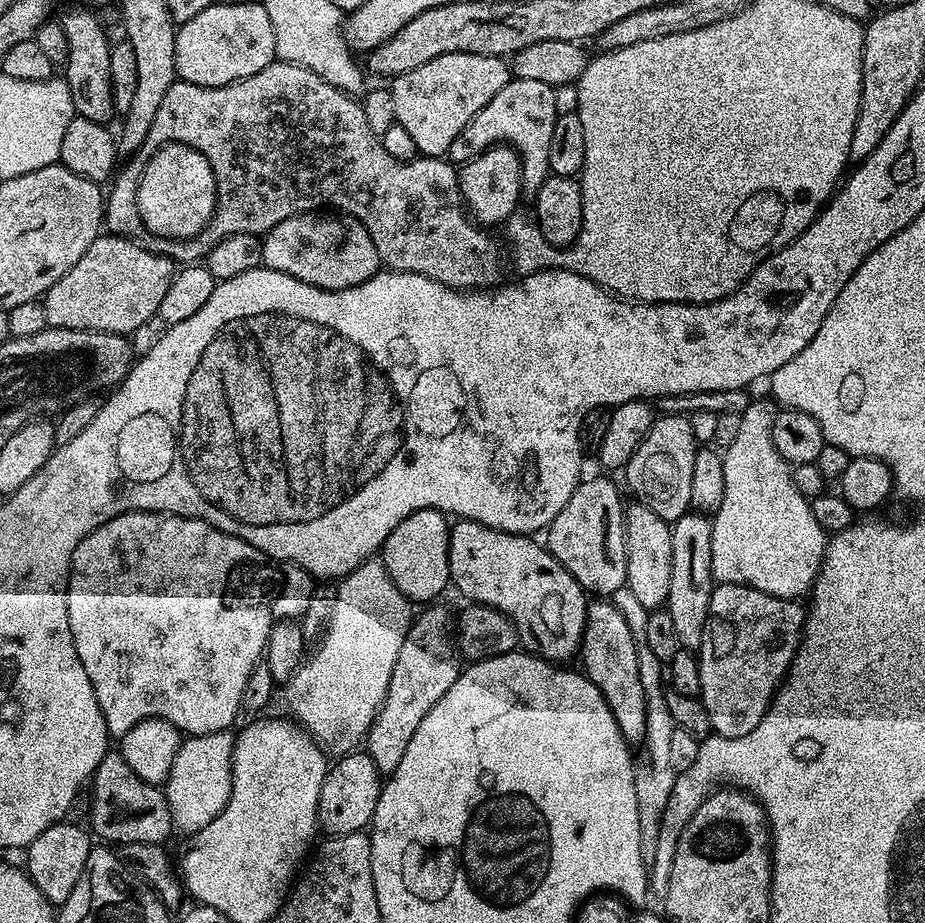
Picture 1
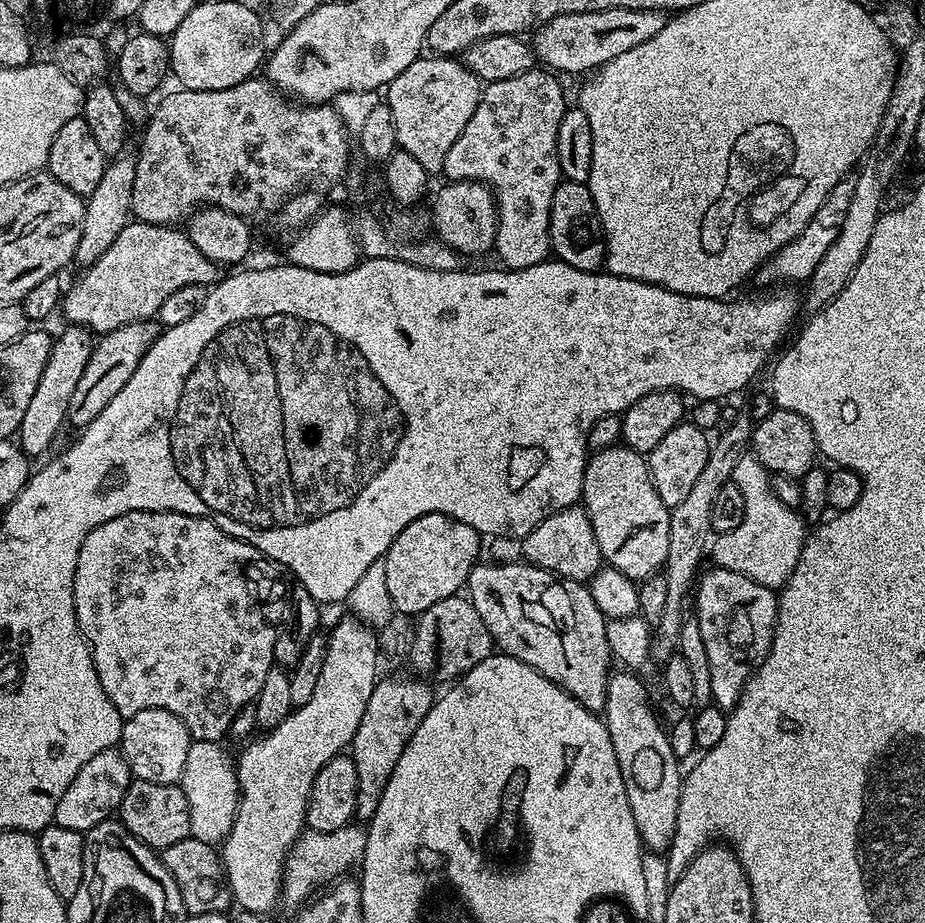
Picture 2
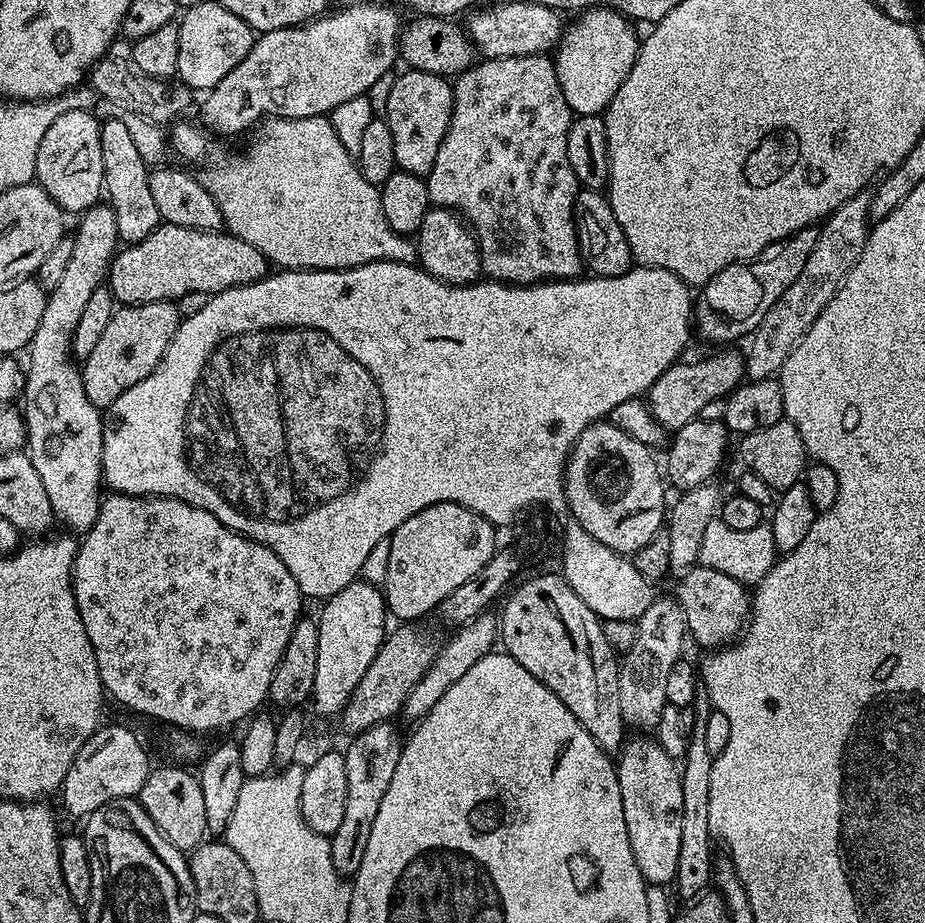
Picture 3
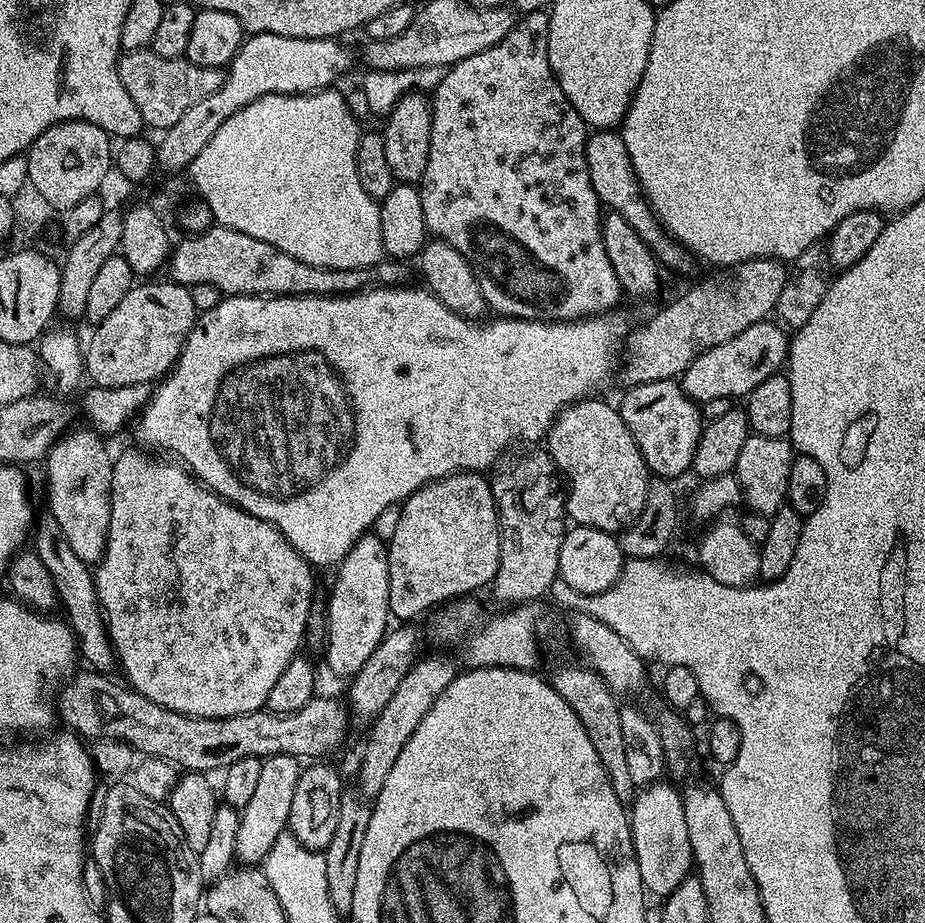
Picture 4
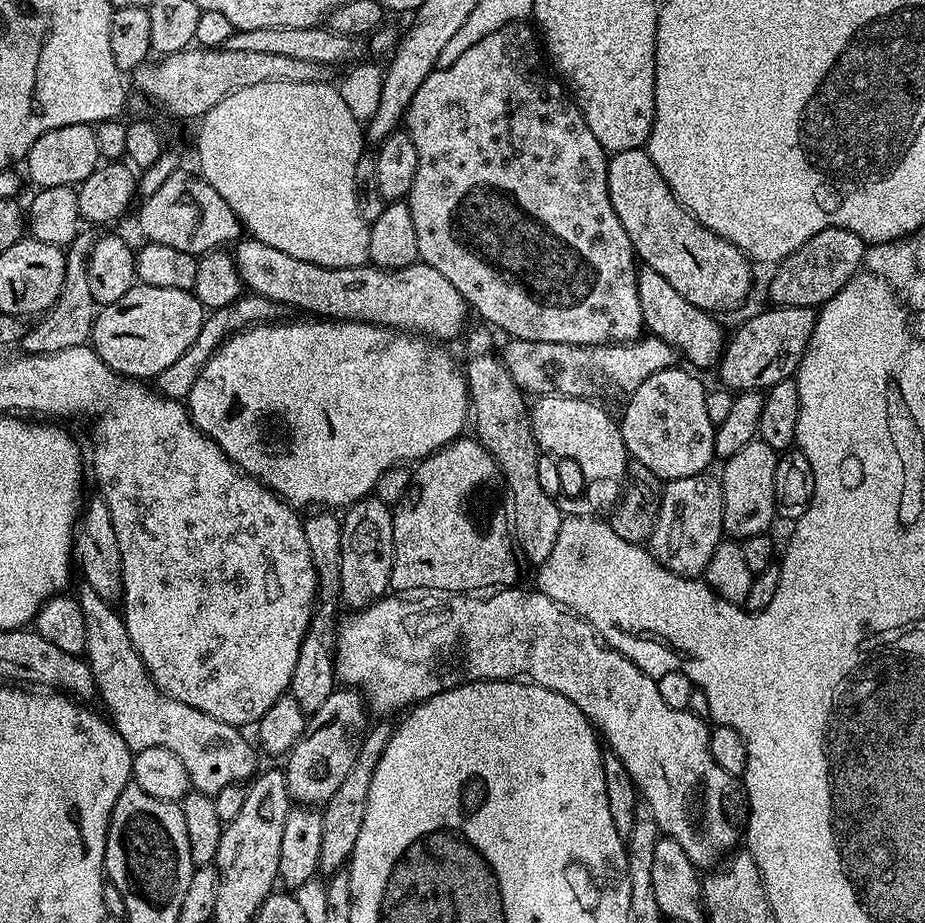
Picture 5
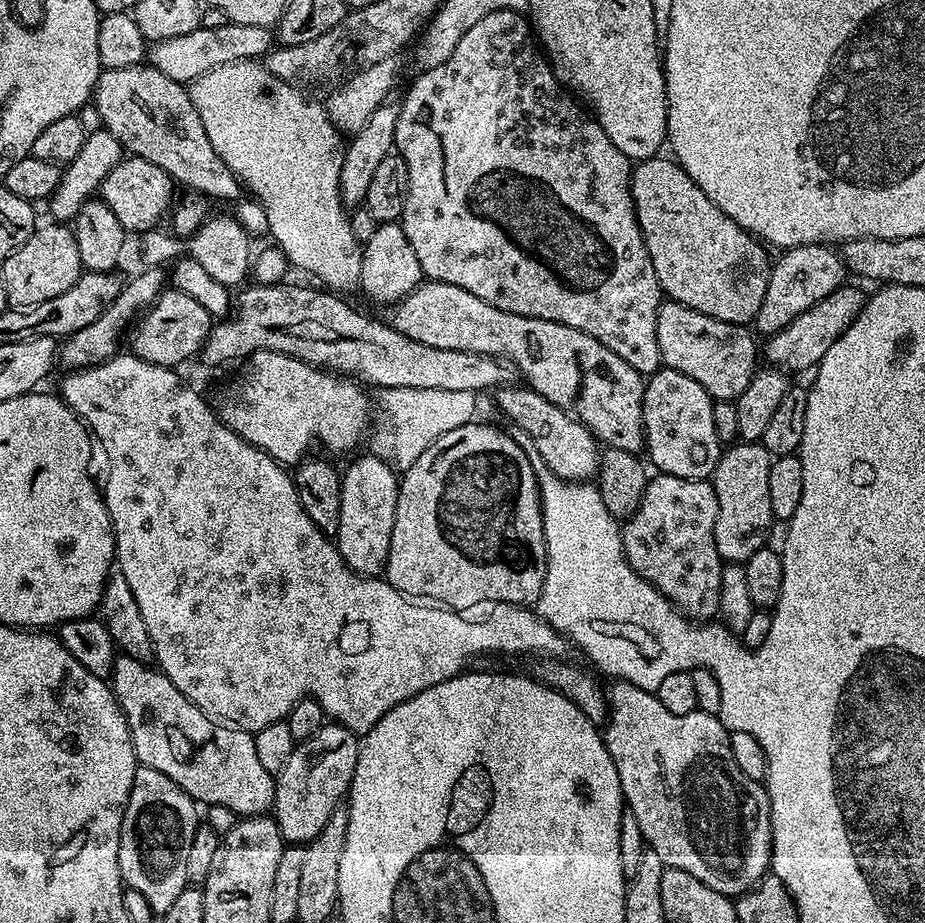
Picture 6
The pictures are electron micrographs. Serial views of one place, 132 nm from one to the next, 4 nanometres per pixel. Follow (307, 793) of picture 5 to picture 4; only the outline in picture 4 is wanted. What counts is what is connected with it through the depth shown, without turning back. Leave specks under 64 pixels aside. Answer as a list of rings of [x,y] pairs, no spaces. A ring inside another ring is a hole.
[[[404,622],[385,632],[380,645],[366,658],[362,670],[358,670],[356,675],[351,677],[346,695],[346,707],[353,717],[356,716],[363,722],[371,722],[378,714],[382,714],[382,706],[390,702],[390,697],[394,690],[398,690],[398,685],[402,683],[402,678],[412,669],[418,657],[421,655],[420,632],[417,625],[412,622]],[[396,628],[396,629],[395,629]]]

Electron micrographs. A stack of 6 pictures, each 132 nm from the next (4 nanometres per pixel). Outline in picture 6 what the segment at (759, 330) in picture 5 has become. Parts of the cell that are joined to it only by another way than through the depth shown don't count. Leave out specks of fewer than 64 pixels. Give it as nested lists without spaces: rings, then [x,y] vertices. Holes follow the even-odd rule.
[[[851,286],[834,290],[834,294],[826,294],[826,298],[822,298],[822,302],[810,306],[810,310],[802,310],[802,314],[798,314],[798,318],[794,318],[794,322],[790,322],[790,326],[767,337],[765,344],[768,345],[765,348],[763,345],[762,348],[763,359],[765,356],[768,359],[765,361],[769,365],[788,374],[804,372],[807,368],[808,371],[815,369],[826,354],[826,350],[830,350],[830,346],[834,346],[834,342],[838,342],[838,338],[843,332],[856,321],[858,314],[864,308],[865,299],[866,292],[860,288],[851,288]]]

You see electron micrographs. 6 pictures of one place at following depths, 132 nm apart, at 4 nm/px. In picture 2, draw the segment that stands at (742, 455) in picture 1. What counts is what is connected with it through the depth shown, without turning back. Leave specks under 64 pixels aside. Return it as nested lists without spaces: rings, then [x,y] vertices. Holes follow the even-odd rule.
[[[746,454],[738,466],[734,466],[731,483],[742,490],[746,514],[742,514],[742,526],[738,526],[738,530],[722,532],[715,537],[710,548],[711,559],[713,556],[719,567],[734,570],[734,574],[742,574],[770,589],[779,589],[790,578],[802,554],[806,539],[805,521],[797,509],[778,502],[778,494],[772,489],[772,476],[755,456]]]

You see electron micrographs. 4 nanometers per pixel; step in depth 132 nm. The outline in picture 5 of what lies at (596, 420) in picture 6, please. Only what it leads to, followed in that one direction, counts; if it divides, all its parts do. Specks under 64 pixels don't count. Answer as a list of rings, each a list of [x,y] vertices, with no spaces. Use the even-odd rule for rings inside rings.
[[[241,238],[235,242],[234,259],[240,283],[249,293],[272,300],[278,306],[284,307],[285,304],[288,308],[301,308],[304,311],[301,313],[311,314],[316,318],[380,324],[383,328],[398,328],[401,332],[419,334],[437,342],[449,342],[460,331],[465,331],[464,322],[470,317],[468,304],[462,294],[458,294],[458,290],[450,286],[450,281],[442,278],[442,274],[438,274],[434,266],[419,262],[405,268],[377,268],[371,263],[345,268],[314,266],[314,262],[302,262],[302,258],[294,258],[282,250],[274,250],[274,246],[266,246],[266,242],[251,238]]]

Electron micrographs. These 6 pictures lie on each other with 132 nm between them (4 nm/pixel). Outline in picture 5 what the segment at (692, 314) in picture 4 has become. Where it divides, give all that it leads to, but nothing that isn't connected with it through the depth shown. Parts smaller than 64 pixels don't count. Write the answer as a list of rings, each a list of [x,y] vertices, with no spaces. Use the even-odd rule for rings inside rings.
[[[651,334],[641,335],[629,344],[563,344],[562,342],[526,342],[509,339],[502,351],[502,359],[510,378],[521,392],[533,397],[582,396],[595,397],[599,388],[609,384],[623,394],[630,394],[650,374],[666,370],[677,363],[678,353],[671,344]]]

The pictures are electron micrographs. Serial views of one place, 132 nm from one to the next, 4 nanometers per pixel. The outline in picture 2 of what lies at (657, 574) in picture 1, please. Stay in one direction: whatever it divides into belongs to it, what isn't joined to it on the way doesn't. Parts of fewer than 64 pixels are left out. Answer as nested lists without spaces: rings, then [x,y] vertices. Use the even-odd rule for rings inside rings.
[[[627,446],[592,452],[584,467],[582,507],[594,526],[598,550],[607,567],[637,582],[657,575],[668,561],[672,513],[654,490],[648,461]]]

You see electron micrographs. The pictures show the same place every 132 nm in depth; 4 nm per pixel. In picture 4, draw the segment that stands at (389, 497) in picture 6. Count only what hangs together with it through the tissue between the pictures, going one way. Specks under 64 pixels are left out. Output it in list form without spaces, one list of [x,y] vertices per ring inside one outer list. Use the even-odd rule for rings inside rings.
[[[374,534],[360,536],[335,572],[336,581],[332,584],[332,593],[326,603],[326,639],[322,653],[334,675],[351,678],[358,670],[362,670],[366,658],[374,654],[390,628],[390,562],[386,541]]]

